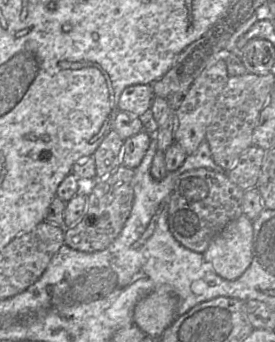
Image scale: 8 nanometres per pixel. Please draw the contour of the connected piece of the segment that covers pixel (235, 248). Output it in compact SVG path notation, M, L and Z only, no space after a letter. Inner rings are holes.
M245 215L230 222L203 253L215 273L225 280L238 279L252 261L253 220Z

